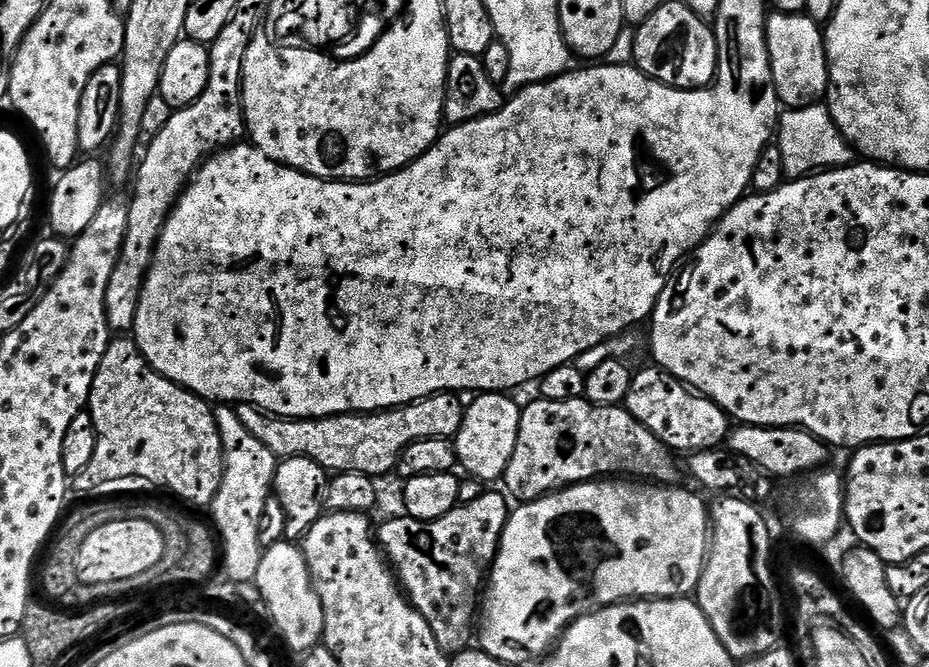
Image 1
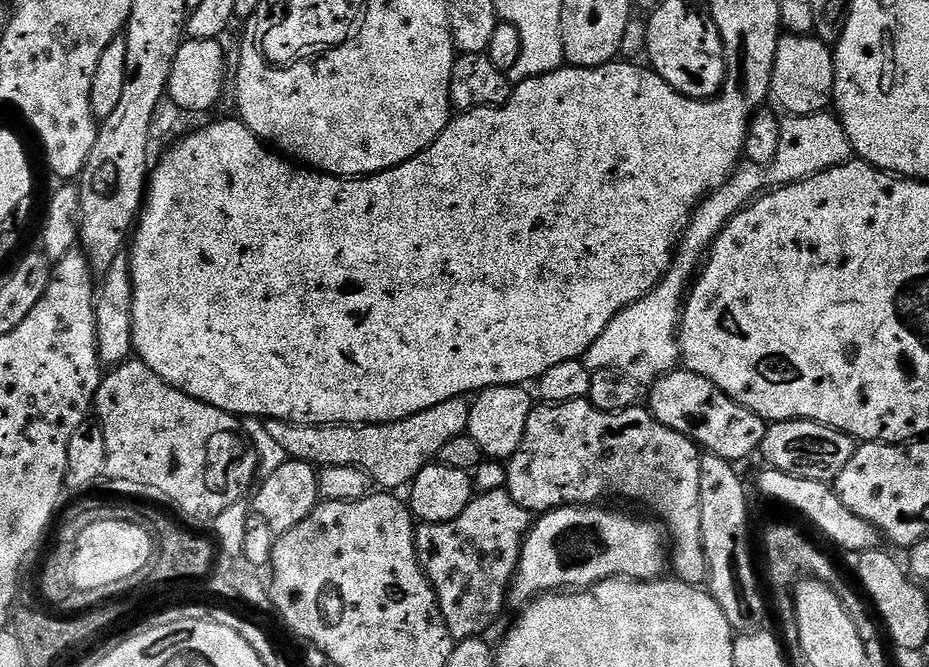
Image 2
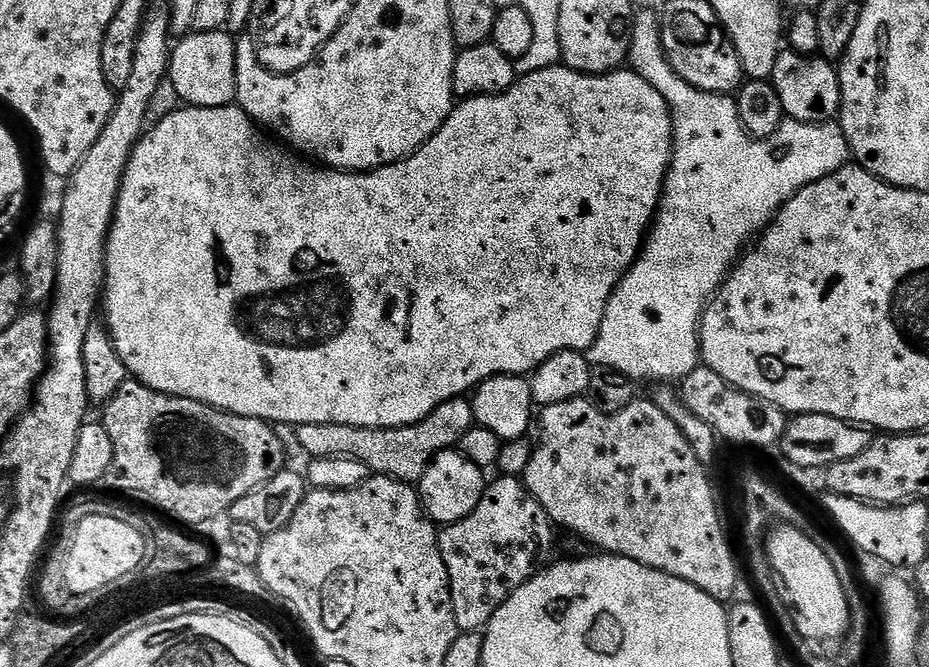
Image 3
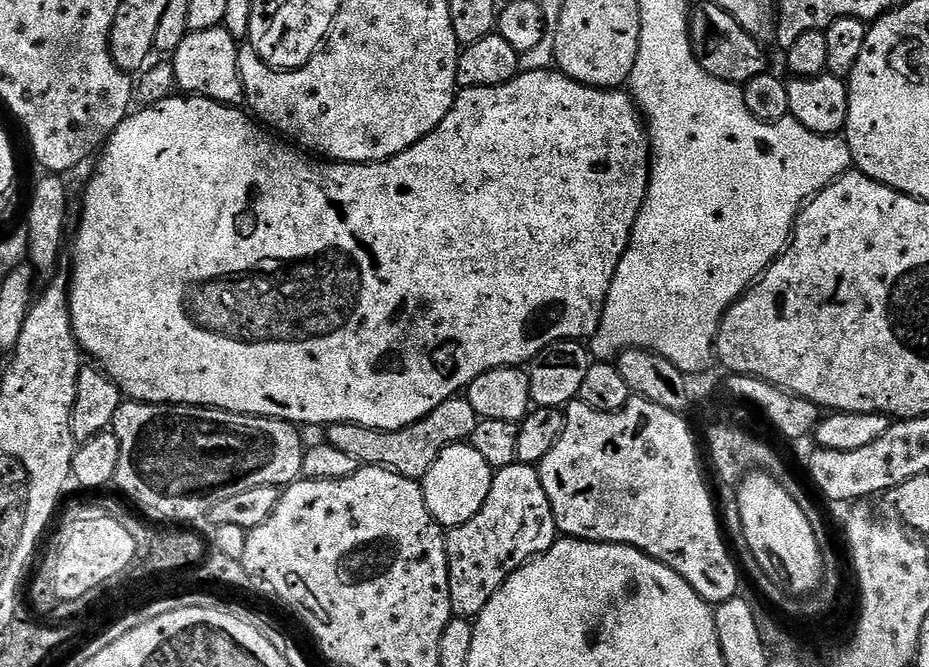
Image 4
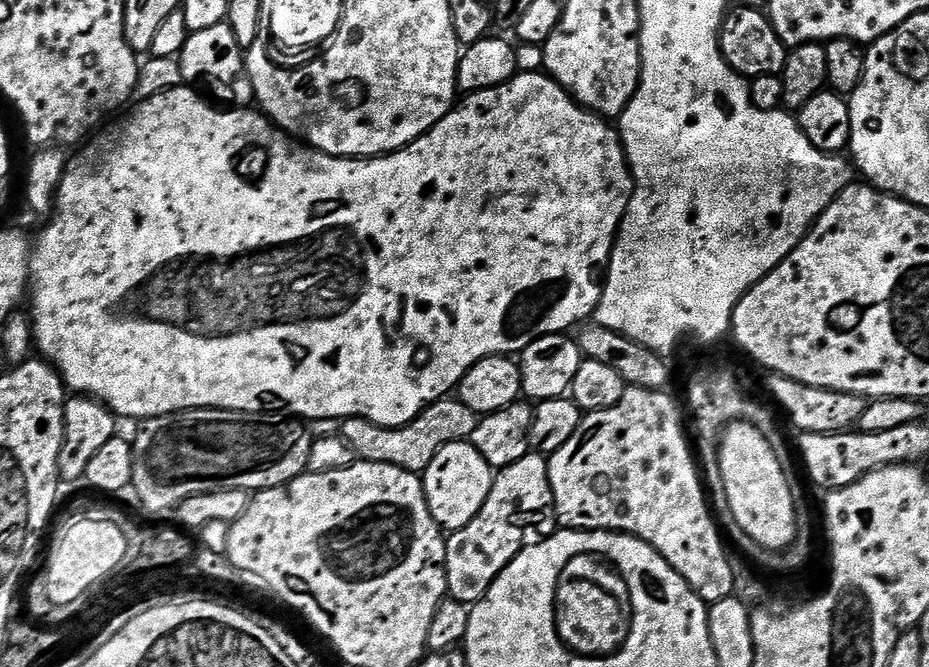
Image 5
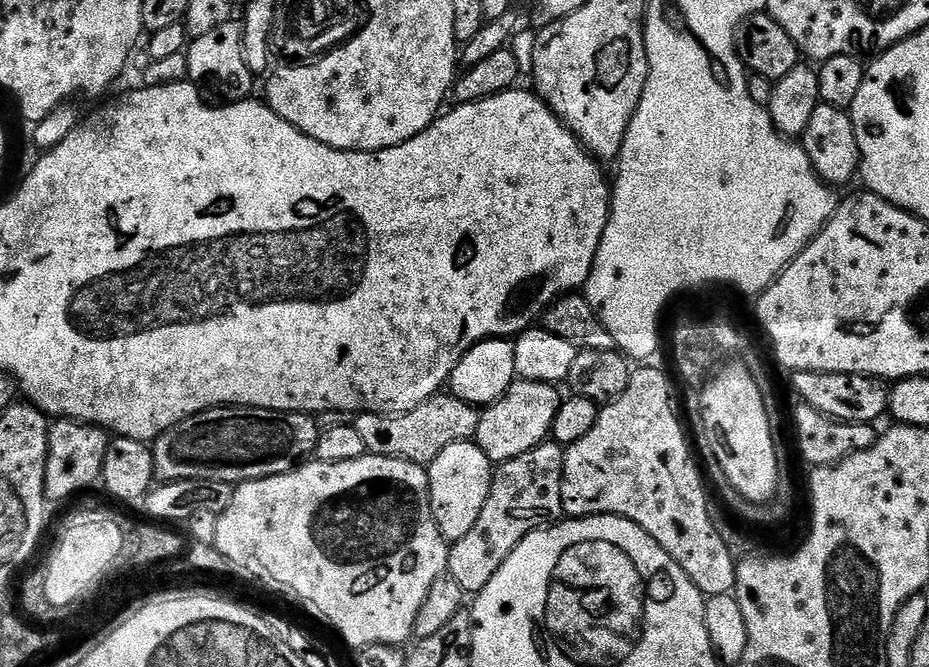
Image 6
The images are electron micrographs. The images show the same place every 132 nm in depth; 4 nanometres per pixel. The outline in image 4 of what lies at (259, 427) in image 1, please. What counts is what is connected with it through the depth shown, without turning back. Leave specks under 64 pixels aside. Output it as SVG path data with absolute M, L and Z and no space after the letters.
M457 394L442 402L442 406L430 410L426 418L402 430L383 432L377 428L367 428L357 424L327 425L326 443L337 448L341 454L354 458L362 466L390 468L393 472L420 482L430 470L430 466L438 462L438 454L442 454L442 450L471 441L480 420L480 415L474 410L474 406L470 406L468 399Z

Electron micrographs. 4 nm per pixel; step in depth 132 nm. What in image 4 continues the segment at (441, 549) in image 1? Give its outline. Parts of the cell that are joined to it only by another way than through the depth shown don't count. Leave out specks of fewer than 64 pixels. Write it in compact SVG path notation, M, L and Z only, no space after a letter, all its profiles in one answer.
M519 462L495 469L482 510L446 536L453 617L475 621L506 578L529 560L550 550L557 539L556 519L550 498L546 498L546 490L542 490L539 471L533 465Z

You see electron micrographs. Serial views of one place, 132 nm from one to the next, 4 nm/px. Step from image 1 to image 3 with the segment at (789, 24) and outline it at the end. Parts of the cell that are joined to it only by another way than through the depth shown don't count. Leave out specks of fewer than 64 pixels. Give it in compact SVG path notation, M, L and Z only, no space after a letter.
M791 50L781 51L778 62L774 62L771 81L774 90L778 90L778 98L782 98L782 110L785 117L807 124L826 124L835 121L840 114L840 74L835 63L829 62L819 55L803 56Z

